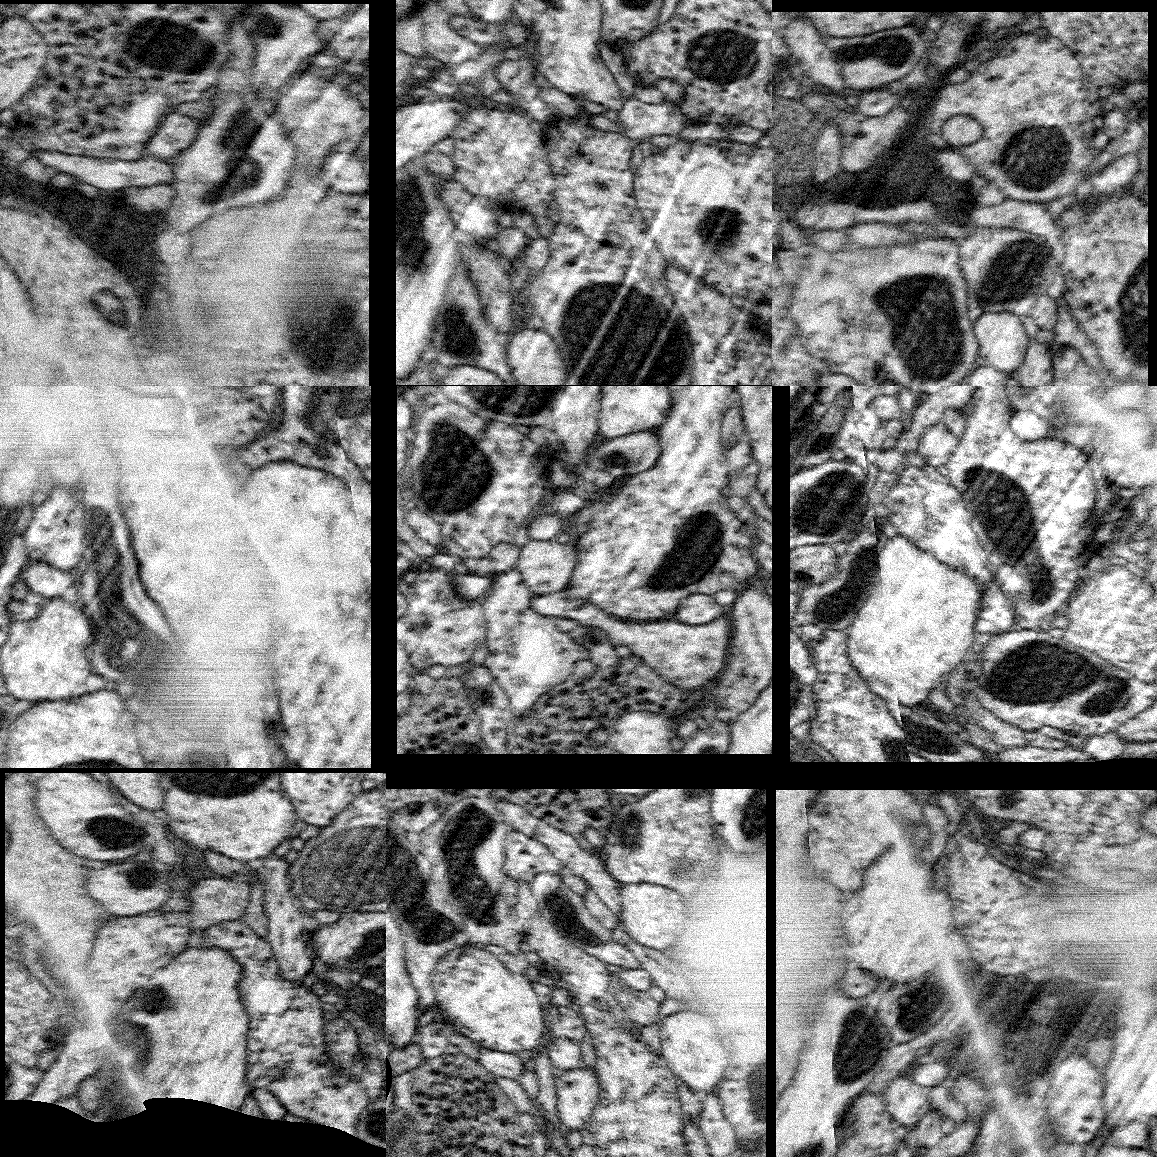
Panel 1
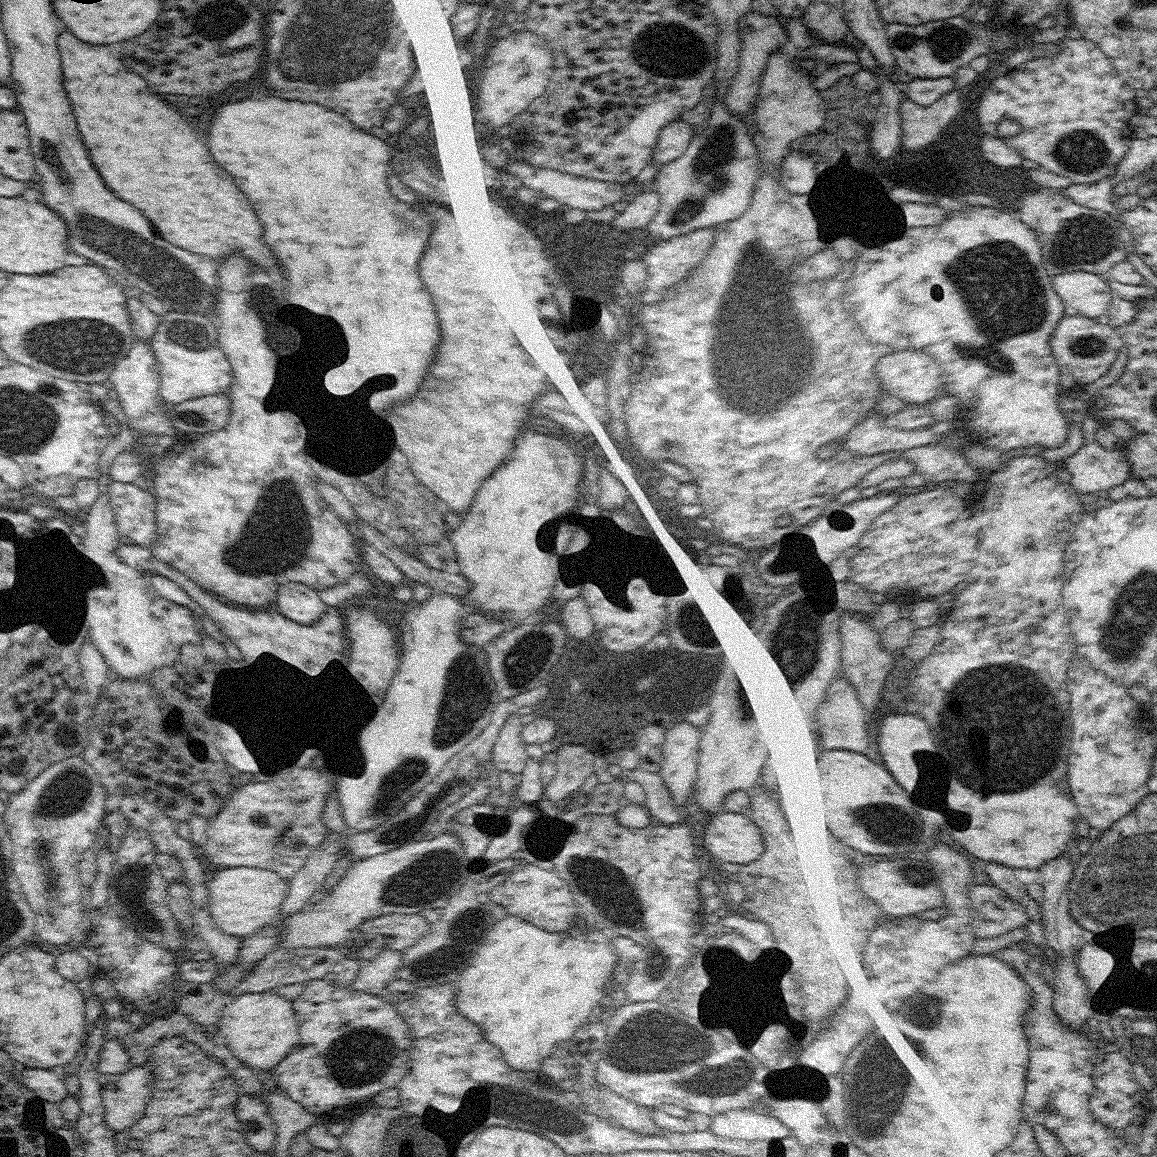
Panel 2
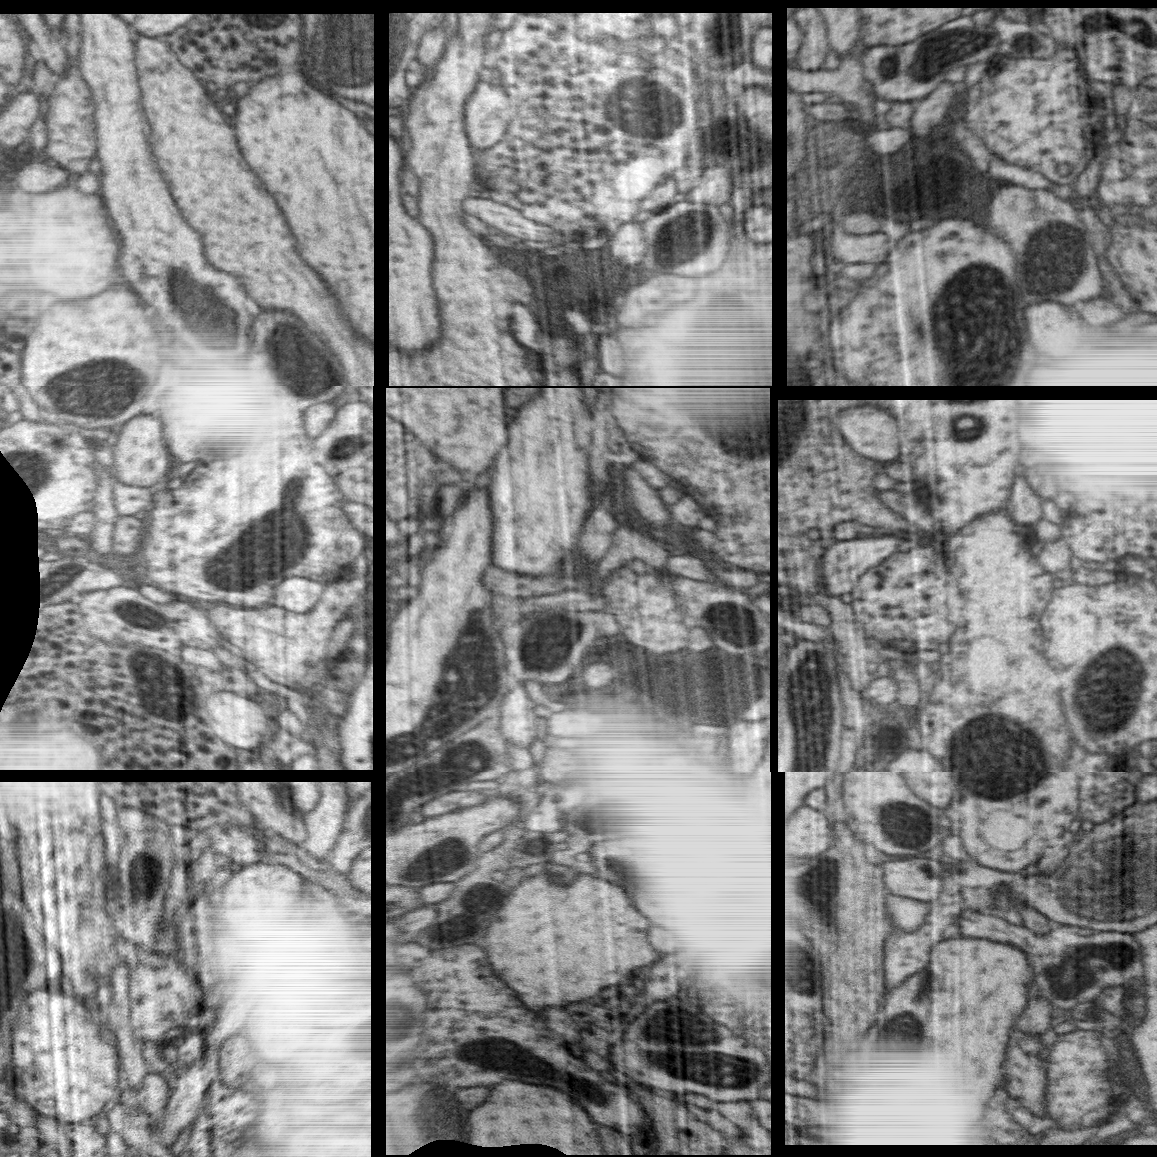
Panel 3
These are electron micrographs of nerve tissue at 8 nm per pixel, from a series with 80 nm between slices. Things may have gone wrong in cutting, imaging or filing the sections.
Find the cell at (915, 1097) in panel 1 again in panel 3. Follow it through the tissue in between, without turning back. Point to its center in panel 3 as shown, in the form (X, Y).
(518, 719)

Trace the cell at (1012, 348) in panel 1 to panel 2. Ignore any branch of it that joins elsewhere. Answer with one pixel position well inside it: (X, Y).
(1089, 293)

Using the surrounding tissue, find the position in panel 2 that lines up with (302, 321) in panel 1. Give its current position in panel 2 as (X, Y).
(735, 352)

